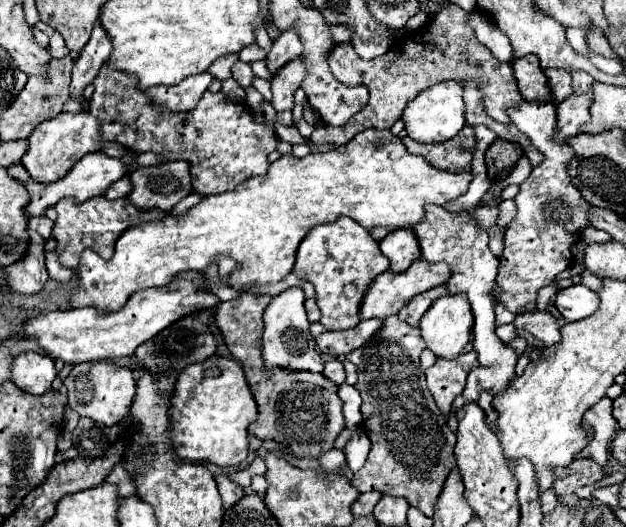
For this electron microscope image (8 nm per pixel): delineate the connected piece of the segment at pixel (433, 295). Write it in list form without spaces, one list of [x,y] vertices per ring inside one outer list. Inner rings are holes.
[[[439,285],[439,287],[433,287],[433,289],[425,291],[425,293],[413,297],[413,299],[399,311],[399,319],[405,321],[405,323],[409,323],[409,325],[413,325],[413,327],[417,327],[417,325],[419,325],[419,319],[421,319],[421,317],[425,315],[425,311],[433,305],[433,301],[437,301],[439,297],[445,297],[445,295],[449,295],[447,287],[445,287],[445,285]]]

